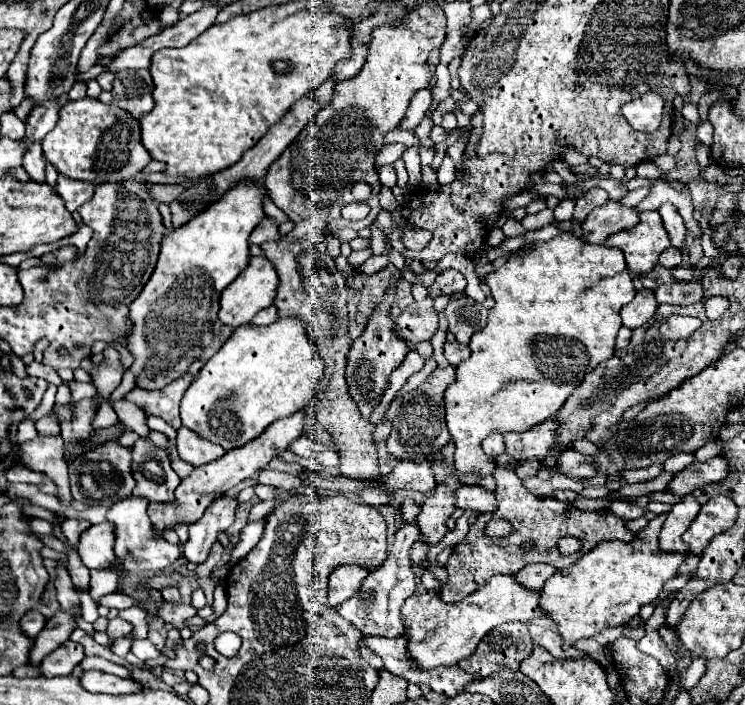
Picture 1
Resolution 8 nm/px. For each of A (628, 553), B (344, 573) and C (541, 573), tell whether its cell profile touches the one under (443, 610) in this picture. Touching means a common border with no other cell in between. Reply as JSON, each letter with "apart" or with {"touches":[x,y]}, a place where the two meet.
{"A":{"touches":[539,606]},"B":"apart","C":{"touches":[524,587]}}

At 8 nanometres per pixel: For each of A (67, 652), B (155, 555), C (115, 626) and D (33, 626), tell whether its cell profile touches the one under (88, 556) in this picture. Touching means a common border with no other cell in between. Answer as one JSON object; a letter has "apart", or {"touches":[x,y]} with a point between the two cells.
{"A":"apart","B":{"touches":[113,537]},"C":"apart","D":"apart"}

